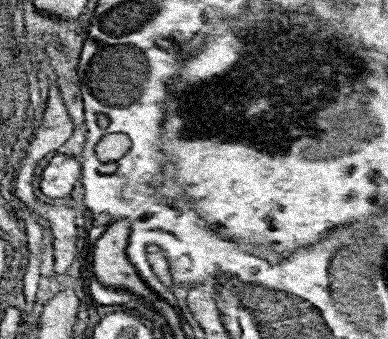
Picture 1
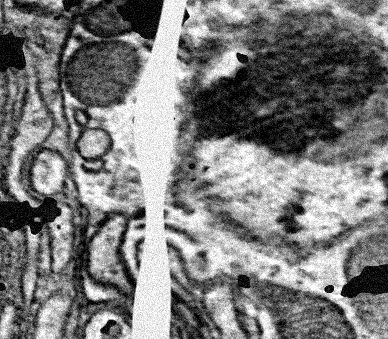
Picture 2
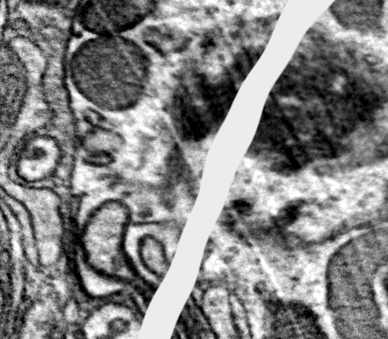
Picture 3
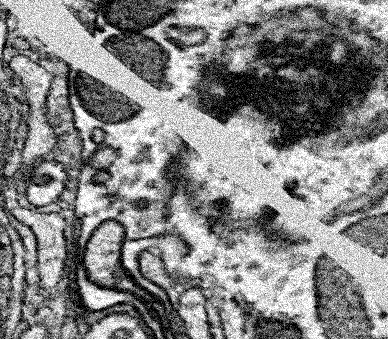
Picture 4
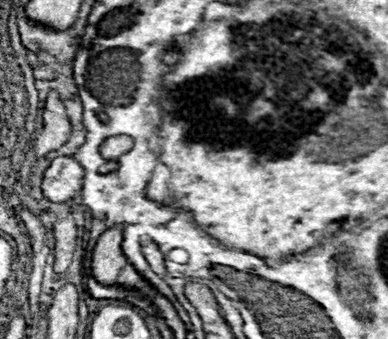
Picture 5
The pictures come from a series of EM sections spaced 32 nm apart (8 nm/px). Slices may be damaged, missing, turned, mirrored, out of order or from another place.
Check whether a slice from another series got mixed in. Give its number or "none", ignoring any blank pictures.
none

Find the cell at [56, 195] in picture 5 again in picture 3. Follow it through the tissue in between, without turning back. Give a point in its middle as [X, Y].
[41, 157]

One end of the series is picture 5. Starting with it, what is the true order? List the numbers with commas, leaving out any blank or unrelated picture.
5, 1, 2, 3, 4

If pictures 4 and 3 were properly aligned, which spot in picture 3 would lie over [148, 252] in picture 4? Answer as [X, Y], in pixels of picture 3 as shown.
[152, 237]

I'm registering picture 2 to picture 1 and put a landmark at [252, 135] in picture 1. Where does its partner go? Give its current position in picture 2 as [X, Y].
[263, 134]

